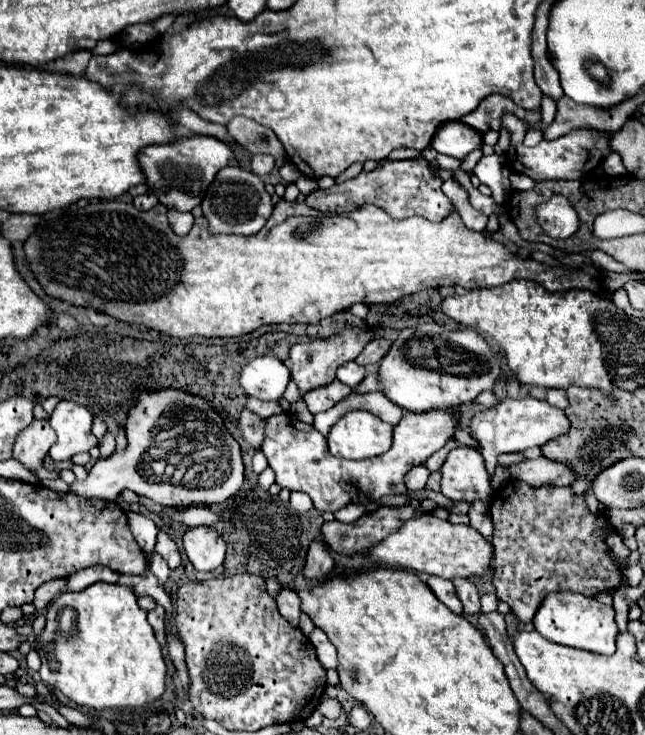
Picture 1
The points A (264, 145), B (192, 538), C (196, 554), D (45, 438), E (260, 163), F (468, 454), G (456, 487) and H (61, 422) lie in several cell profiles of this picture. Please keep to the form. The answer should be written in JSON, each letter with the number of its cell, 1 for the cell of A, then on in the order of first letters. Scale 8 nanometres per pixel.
{"A":1,"B":2,"C":2,"D":3,"E":4,"F":5,"G":5,"H":6}

